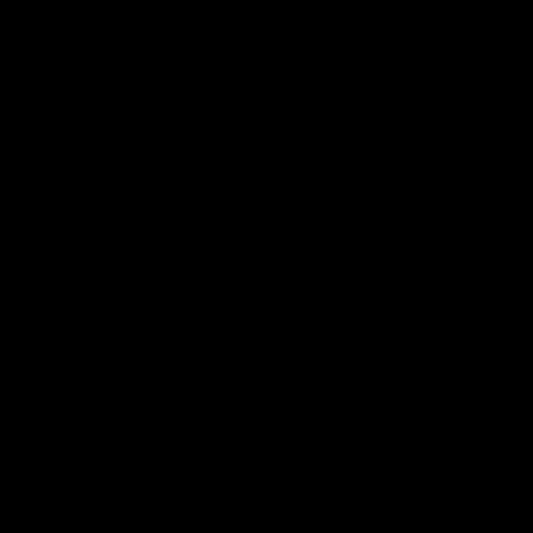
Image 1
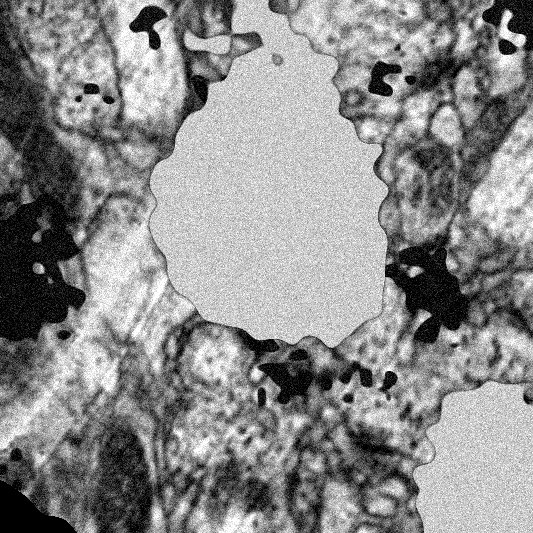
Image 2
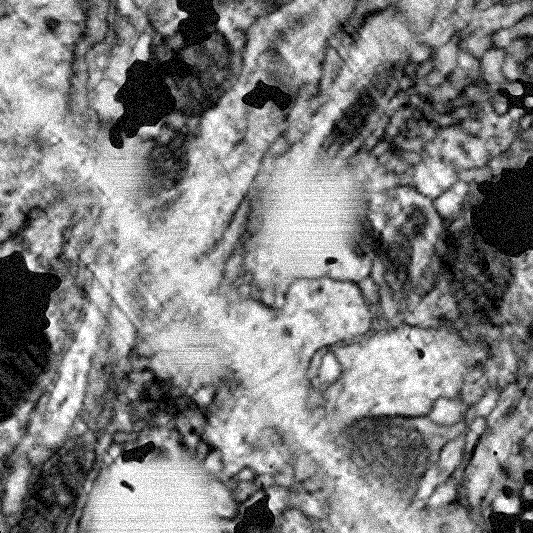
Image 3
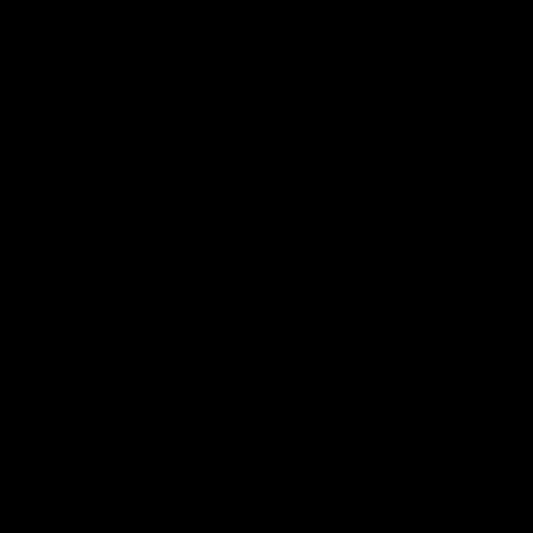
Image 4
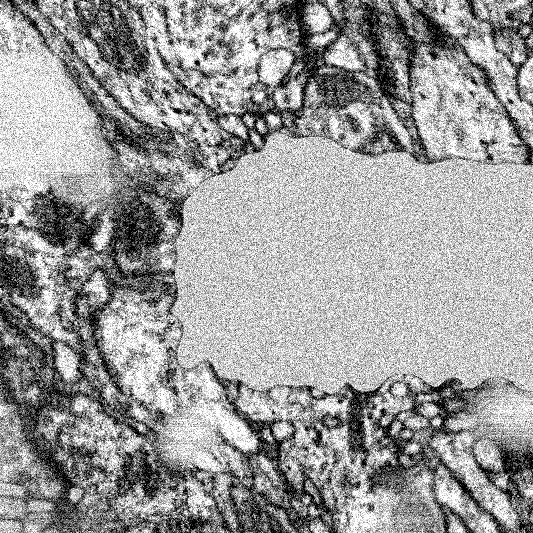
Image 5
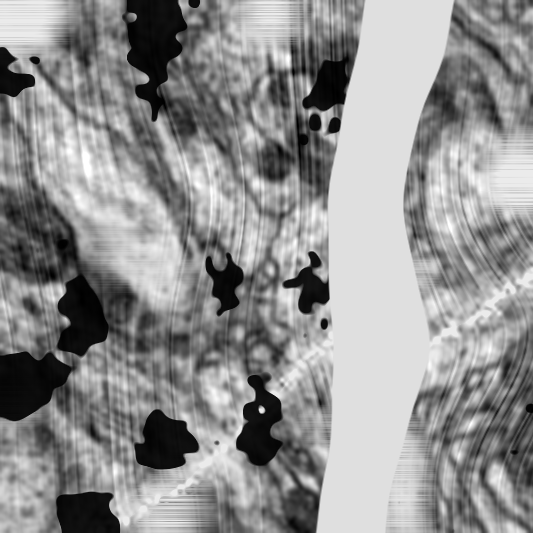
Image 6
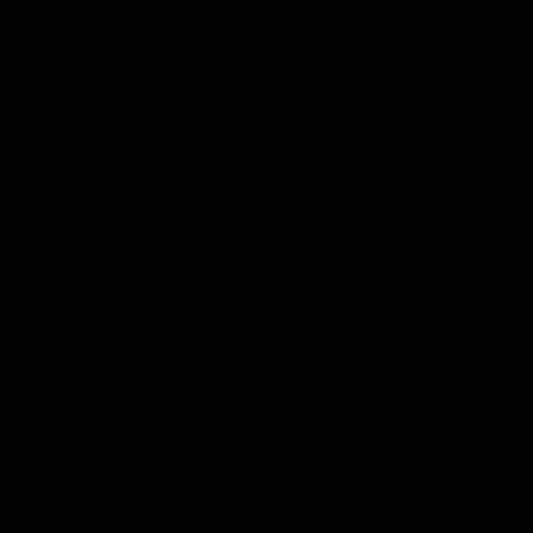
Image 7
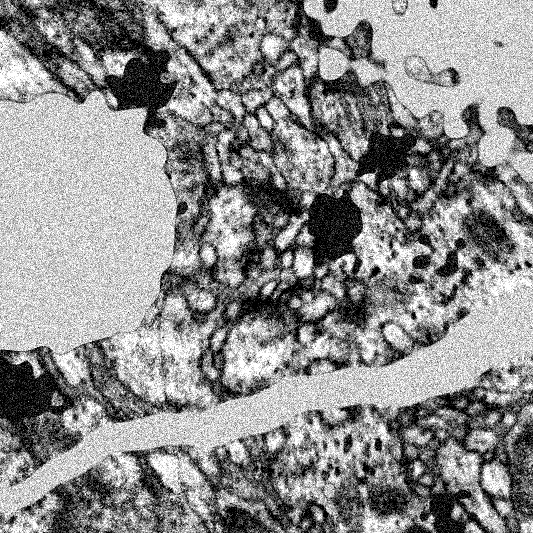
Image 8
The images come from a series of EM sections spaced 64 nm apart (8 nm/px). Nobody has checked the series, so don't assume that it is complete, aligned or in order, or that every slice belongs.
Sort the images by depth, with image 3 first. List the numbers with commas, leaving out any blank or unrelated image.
3, 6, 5, 8, 2

